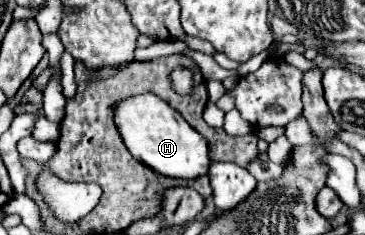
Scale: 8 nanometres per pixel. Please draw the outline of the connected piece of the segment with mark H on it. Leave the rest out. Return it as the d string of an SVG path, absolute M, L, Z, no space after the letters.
M153 93L135 95L121 101L115 109L115 121L131 155L153 171L175 179L197 179L209 173L211 157L205 137L201 137L175 109Z

